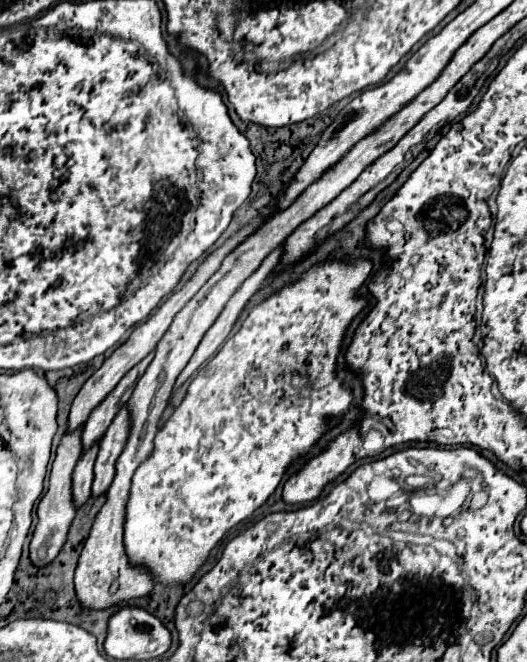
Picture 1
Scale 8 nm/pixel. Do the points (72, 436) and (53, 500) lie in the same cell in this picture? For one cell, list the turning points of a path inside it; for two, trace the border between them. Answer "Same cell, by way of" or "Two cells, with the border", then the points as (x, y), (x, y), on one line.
Same cell, by way of (58, 470)

